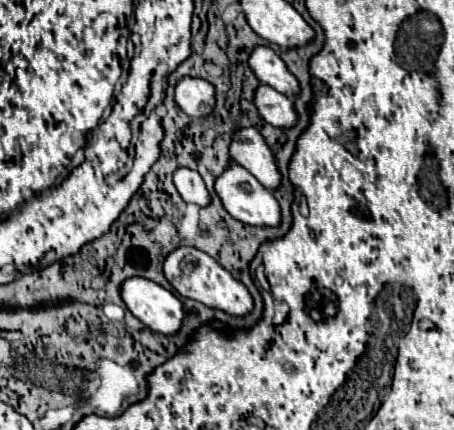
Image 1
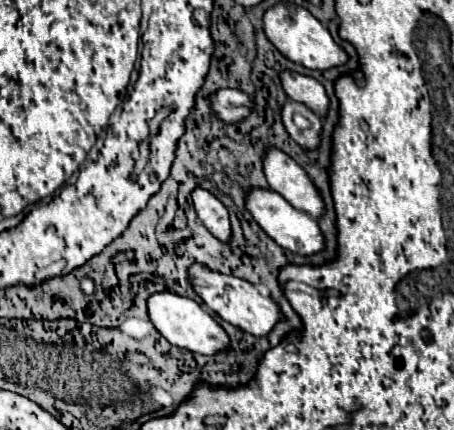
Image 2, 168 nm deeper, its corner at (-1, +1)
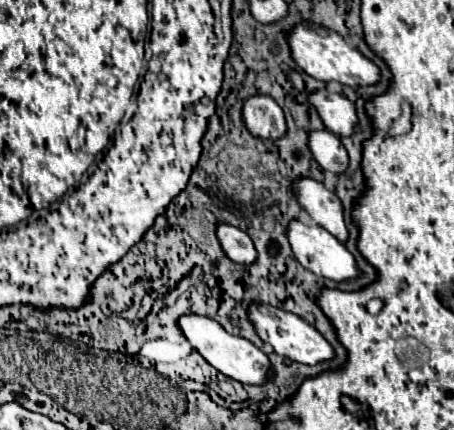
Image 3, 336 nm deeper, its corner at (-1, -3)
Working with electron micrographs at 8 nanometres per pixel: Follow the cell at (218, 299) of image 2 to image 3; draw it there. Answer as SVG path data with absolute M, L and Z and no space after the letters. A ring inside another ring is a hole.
M250 304L248 306L248 320L254 326L256 334L262 338L262 342L270 344L276 354L288 356L302 364L318 364L322 360L328 360L334 356L332 346L324 340L324 336L304 322L300 316L294 316L292 312L286 312L282 308L274 308L270 304Z

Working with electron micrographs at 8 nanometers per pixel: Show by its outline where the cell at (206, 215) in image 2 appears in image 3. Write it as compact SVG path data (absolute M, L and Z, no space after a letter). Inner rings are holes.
M218 222L216 224L216 236L220 240L220 246L222 246L224 254L230 260L234 260L238 264L250 264L250 262L256 260L254 244L252 244L250 236L246 232L242 232L240 228Z

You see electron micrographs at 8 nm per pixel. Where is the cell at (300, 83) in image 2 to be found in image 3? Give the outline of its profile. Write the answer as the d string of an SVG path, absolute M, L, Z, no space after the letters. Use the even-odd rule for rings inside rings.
M314 90L308 96L308 104L312 104L324 122L324 126L334 132L336 136L350 136L356 124L356 110L354 104L342 96L322 90Z

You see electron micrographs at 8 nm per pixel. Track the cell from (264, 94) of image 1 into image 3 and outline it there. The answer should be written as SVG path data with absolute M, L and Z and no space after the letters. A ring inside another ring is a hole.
M314 130L308 136L308 148L314 156L314 160L326 170L340 174L348 166L348 154L340 142L338 136L334 136L330 130Z

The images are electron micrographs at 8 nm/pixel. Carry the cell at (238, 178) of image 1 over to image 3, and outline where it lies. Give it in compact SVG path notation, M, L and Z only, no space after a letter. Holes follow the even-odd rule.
M290 220L288 228L286 228L286 238L290 240L290 248L294 252L294 258L310 272L314 272L316 276L322 278L330 278L334 282L342 282L342 280L350 280L358 274L356 268L356 260L354 256L344 248L342 242L338 242L328 230L324 230L322 226L308 226L300 220Z

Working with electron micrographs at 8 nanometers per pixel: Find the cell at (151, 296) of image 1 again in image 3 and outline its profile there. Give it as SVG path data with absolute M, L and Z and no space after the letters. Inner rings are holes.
M184 314L178 318L178 328L182 330L184 338L192 344L192 348L208 362L212 364L218 372L244 382L244 384L264 384L270 372L270 362L268 356L258 350L252 342L248 342L242 336L228 334L216 320L200 314Z

